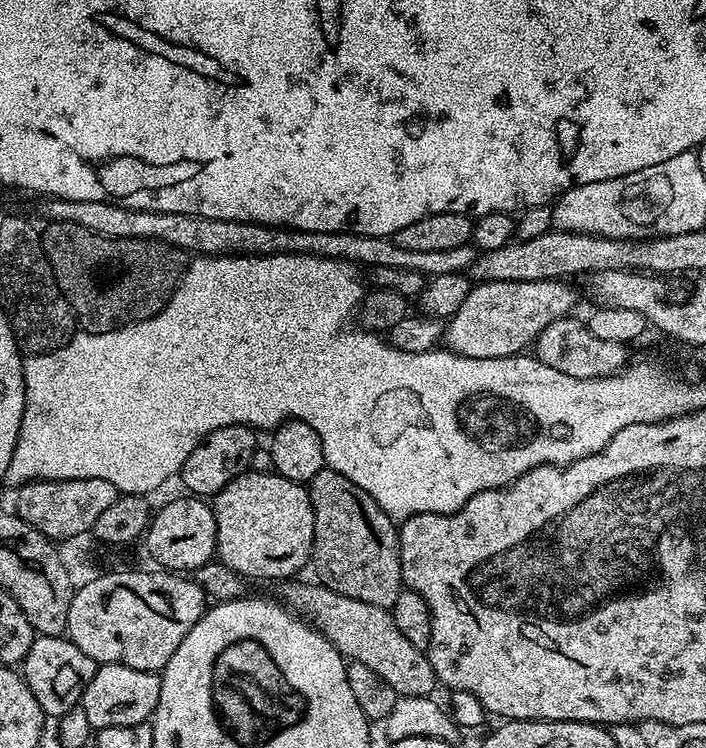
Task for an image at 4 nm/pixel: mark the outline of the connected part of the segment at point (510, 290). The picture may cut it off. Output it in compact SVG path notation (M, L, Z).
M531 280L530 282L486 282L476 284L466 294L466 302L447 321L442 337L447 351L466 358L502 358L523 353L546 326L555 320L563 320L576 304L576 292L571 283L561 280Z

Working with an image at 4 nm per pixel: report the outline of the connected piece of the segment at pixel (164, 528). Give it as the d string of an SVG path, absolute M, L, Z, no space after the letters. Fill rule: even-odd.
M204 498L172 500L148 522L146 541L148 552L159 567L177 574L192 574L216 556L216 513Z

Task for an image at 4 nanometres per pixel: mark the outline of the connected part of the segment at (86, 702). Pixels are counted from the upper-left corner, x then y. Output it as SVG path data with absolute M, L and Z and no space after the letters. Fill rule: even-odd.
M101 664L94 678L90 678L90 686L86 686L78 706L86 710L92 729L99 730L106 726L134 726L151 721L159 697L160 677L157 673L134 670L121 664Z

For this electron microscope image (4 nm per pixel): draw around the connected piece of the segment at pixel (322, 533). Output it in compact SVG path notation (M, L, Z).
M325 466L322 470L318 470L318 474L314 474L312 480L307 481L308 497L312 503L314 510L314 542L312 543L312 559L311 567L316 567L319 583L325 584L330 590L334 590L338 594L342 594L346 598L354 598L358 602L370 602L370 606L378 606L379 608L387 608L389 610L394 606L398 594L405 587L402 578L402 562L400 561L400 538L398 535L397 521L391 516L386 515L378 506L378 502L374 502L374 498L370 498L370 494L366 494L366 490L362 490L362 486L354 486L354 482L350 482L350 478L346 478L342 474L338 474L333 468Z

